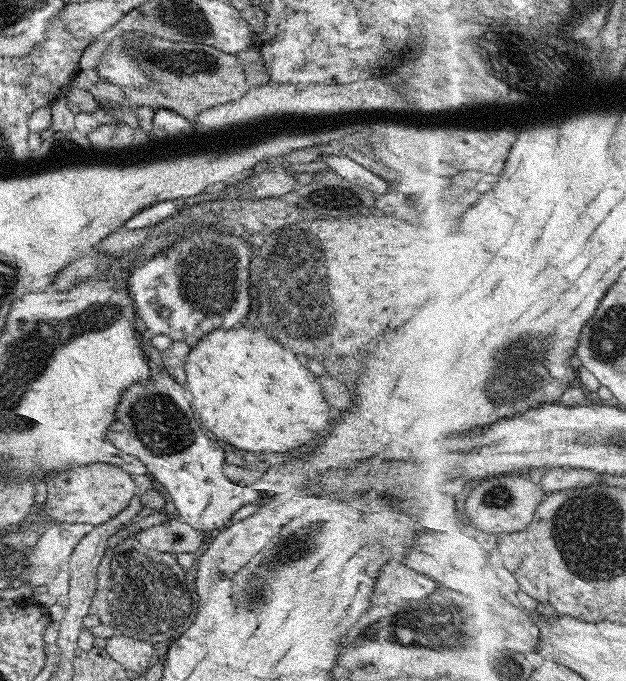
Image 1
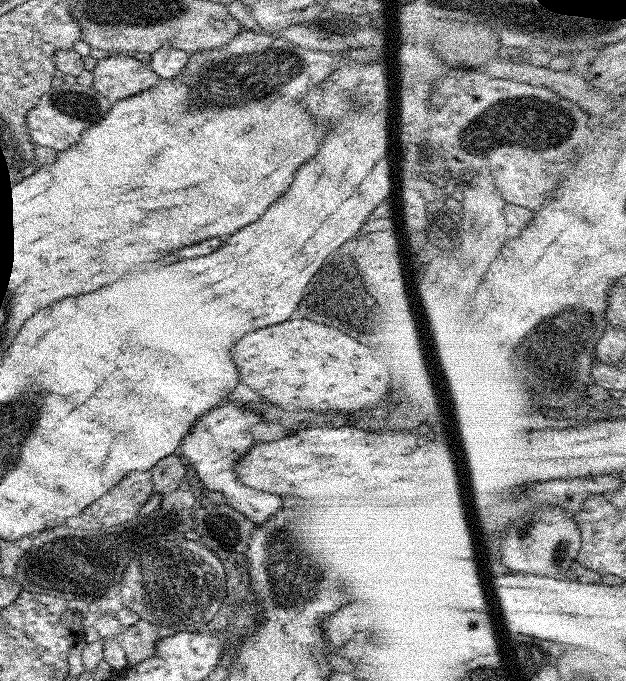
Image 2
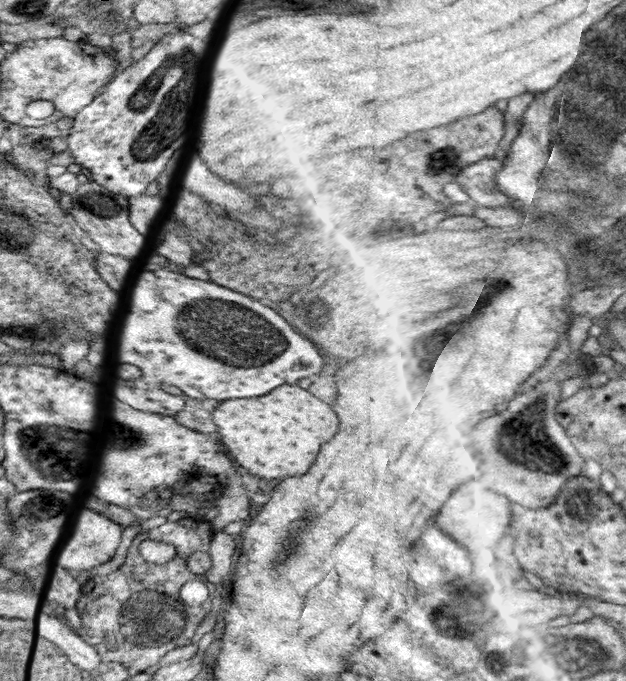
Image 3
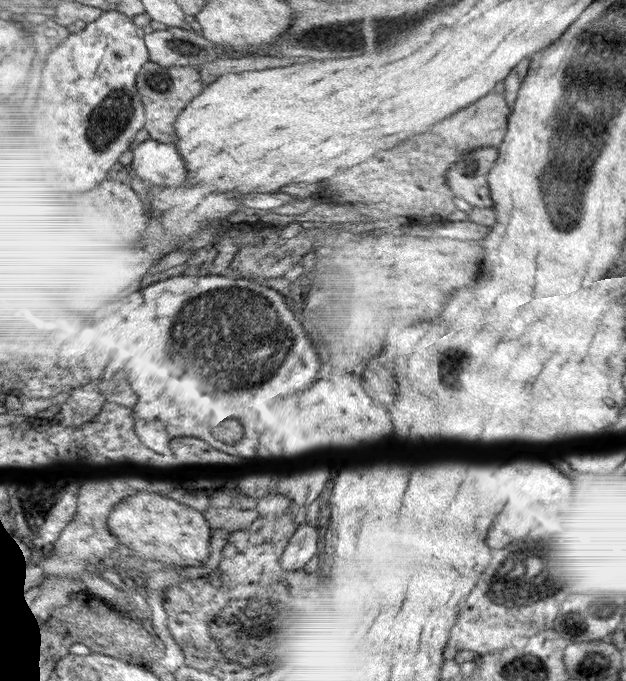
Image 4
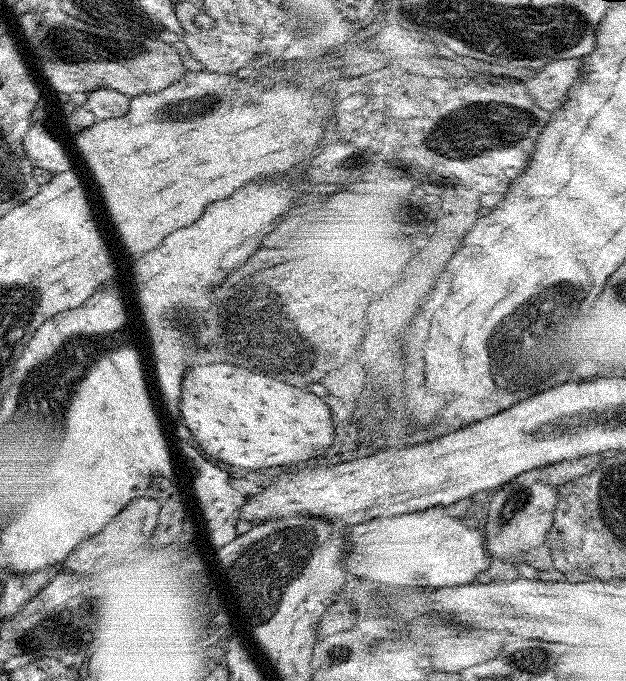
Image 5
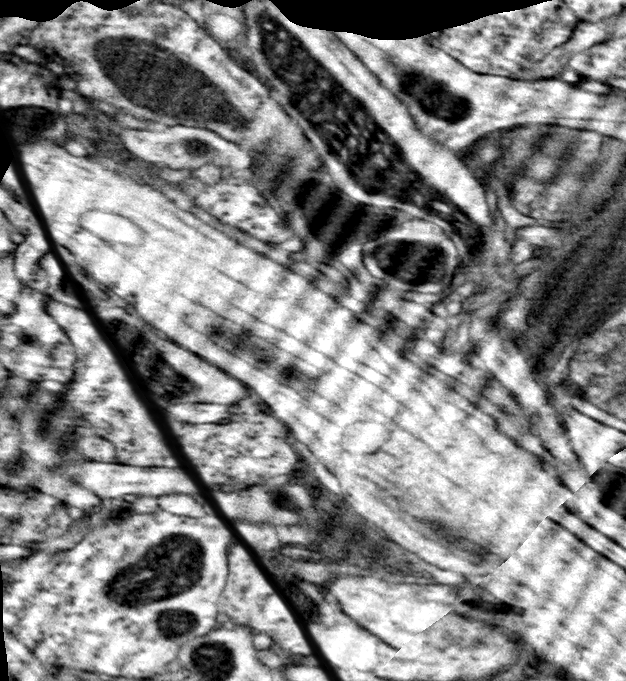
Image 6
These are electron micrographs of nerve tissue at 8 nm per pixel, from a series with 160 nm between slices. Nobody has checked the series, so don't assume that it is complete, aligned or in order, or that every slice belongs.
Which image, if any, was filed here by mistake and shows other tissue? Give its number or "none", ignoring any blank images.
6

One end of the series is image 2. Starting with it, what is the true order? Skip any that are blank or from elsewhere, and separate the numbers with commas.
2, 5, 1, 4, 3

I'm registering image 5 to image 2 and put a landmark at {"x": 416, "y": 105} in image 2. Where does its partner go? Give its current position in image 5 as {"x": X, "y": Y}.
{"x": 389, "y": 114}

